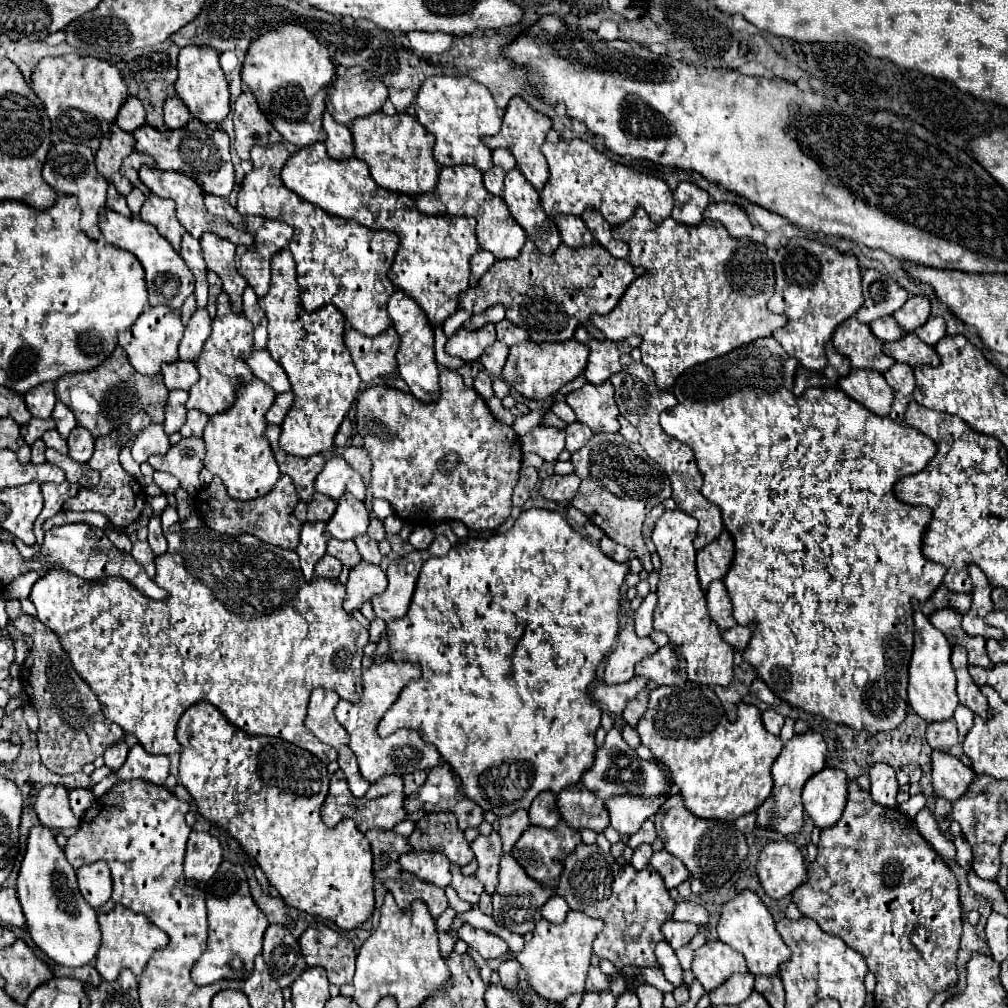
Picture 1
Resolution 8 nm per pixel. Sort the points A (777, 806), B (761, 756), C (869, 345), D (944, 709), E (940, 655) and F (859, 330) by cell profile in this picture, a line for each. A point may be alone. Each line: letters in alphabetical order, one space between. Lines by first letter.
A
B
C F
D E

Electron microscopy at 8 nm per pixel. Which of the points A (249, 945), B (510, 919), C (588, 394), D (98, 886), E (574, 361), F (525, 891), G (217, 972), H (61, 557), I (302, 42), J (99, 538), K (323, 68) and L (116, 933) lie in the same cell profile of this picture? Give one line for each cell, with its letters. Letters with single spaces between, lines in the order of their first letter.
A G
B F
C
D
E
H J
I K
L

